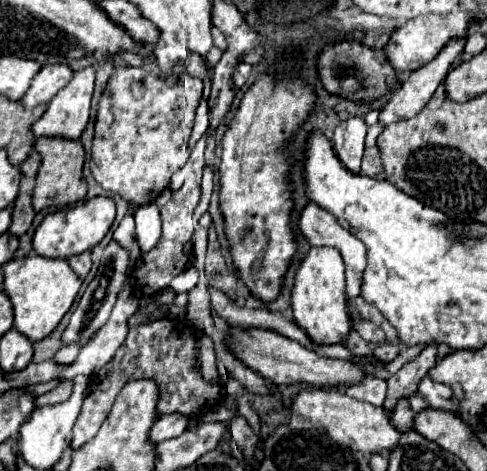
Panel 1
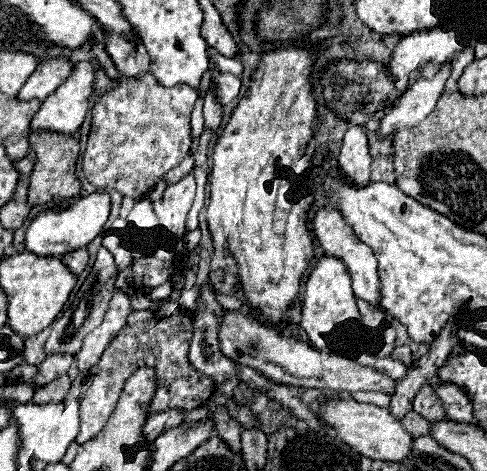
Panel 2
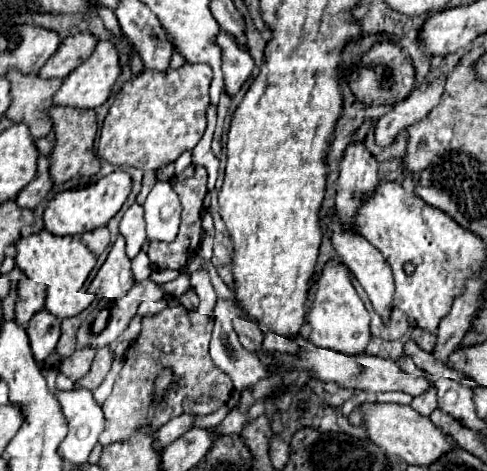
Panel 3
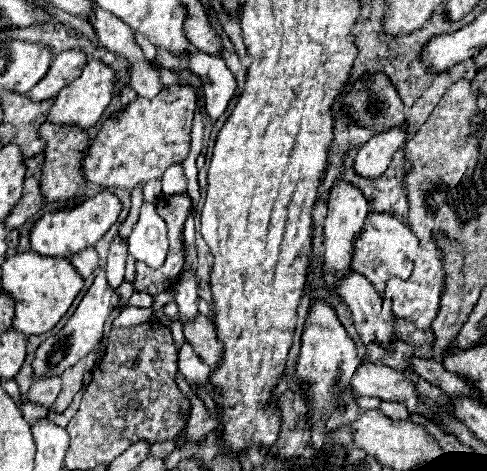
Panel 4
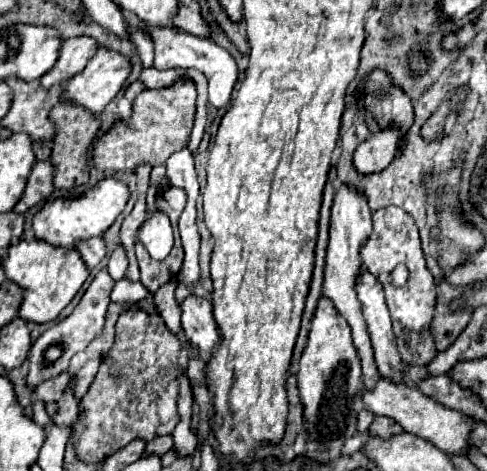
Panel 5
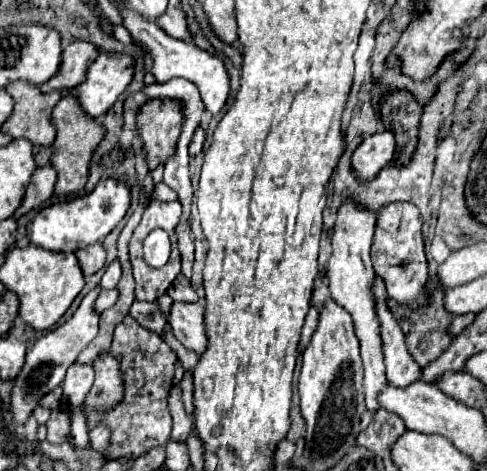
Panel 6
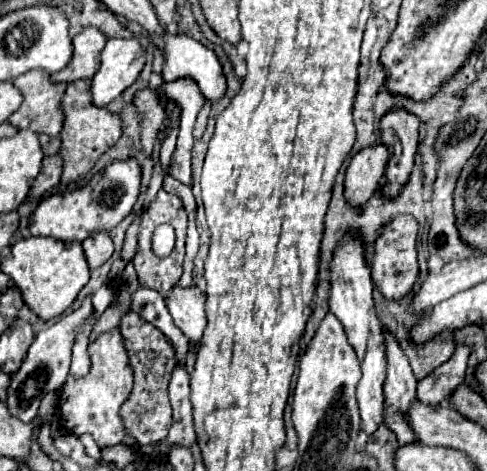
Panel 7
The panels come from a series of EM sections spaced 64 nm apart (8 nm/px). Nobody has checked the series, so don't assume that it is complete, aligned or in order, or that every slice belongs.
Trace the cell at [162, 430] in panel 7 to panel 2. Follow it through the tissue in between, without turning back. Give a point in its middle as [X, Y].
[160, 340]

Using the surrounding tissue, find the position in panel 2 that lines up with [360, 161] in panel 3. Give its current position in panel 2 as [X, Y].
[355, 168]

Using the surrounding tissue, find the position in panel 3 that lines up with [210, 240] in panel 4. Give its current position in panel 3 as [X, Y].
[225, 217]

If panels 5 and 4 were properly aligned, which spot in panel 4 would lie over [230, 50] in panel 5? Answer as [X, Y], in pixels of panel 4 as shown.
[226, 60]

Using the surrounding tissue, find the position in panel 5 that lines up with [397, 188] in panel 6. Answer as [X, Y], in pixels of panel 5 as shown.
[393, 196]

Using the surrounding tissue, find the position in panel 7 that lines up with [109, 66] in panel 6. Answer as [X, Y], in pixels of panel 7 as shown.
[113, 58]

